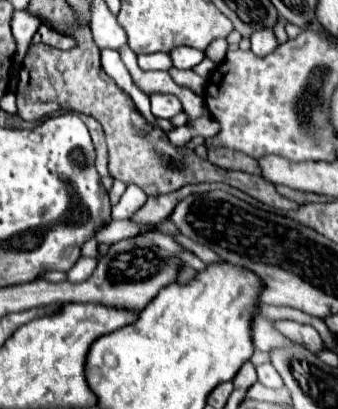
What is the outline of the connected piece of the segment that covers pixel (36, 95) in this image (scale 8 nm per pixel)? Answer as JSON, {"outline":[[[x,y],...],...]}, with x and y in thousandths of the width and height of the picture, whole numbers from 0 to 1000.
{"outline":[[[260,66],[225,71],[213,90],[231,100],[231,115],[207,125],[178,125],[142,115],[130,105],[89,110],[47,213],[47,252],[53,281],[71,296],[112,296],[166,271],[219,271],[278,286],[314,330],[320,350],[320,418],[331,438],[349,438],[373,452],[408,452],[432,477],[485,477],[509,472],[556,447],[609,447],[609,443],[657,443],[680,457],[722,467],[728,477],[763,487],[781,501],[811,511],[882,511],[888,501],[817,472],[811,452],[769,428],[740,428],[716,418],[675,418],[639,408],[615,389],[586,384],[556,359],[521,359],[491,340],[479,315],[450,315],[432,306],[426,286],[402,271],[385,237],[373,237],[337,198],[308,178],[296,159],[296,120],[272,100],[272,81]]]}

